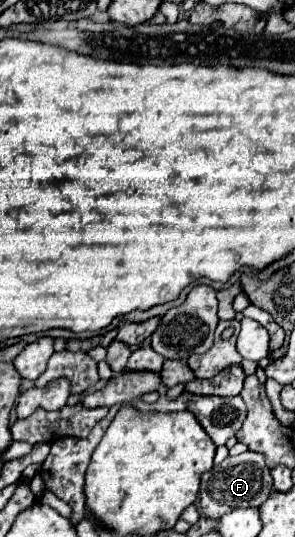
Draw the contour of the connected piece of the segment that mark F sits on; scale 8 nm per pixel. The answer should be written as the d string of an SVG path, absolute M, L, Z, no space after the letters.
M245 452L241 458L239 456L235 460L229 458L227 462L229 464L225 470L213 468L213 470L209 470L209 474L205 474L205 478L201 478L199 504L201 504L201 512L211 520L219 520L223 514L227 514L229 510L235 510L235 508L259 508L273 492L271 472L265 464L263 454Z

